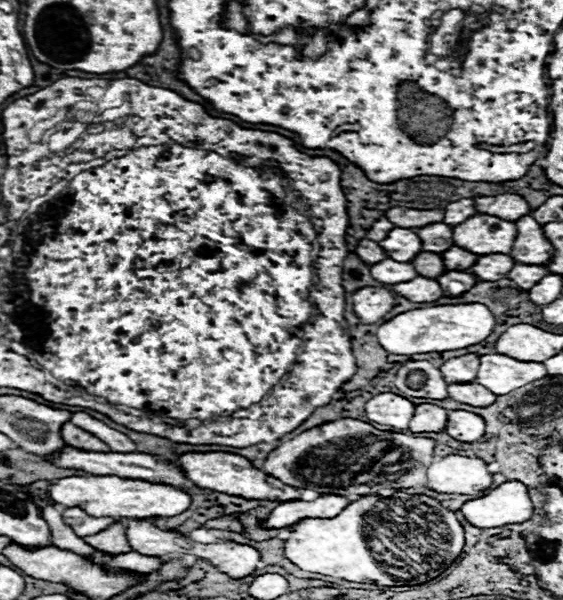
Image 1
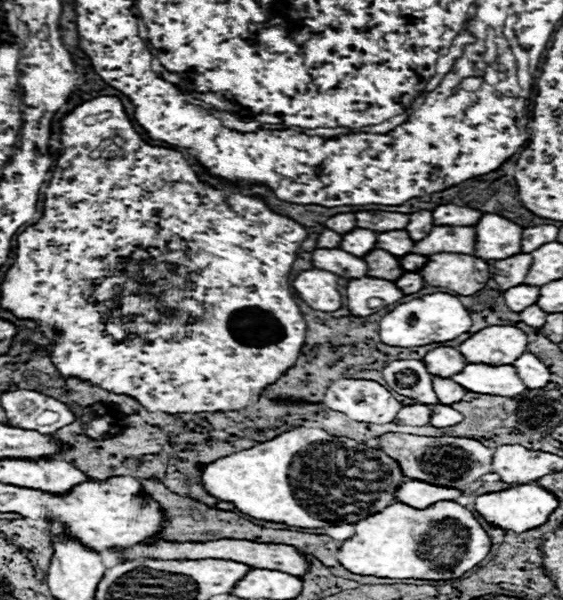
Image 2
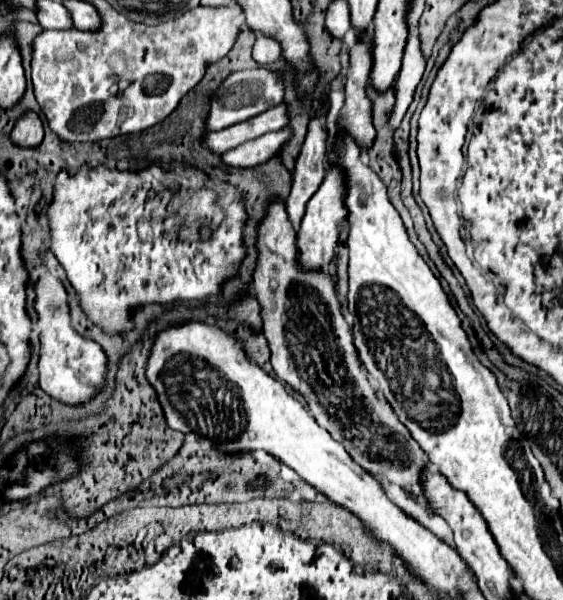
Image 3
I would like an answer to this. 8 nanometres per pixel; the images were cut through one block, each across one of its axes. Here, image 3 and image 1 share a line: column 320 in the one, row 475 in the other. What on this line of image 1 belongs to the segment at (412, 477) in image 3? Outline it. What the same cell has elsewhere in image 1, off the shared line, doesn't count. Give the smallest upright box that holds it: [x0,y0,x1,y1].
[262,418,436,498]

